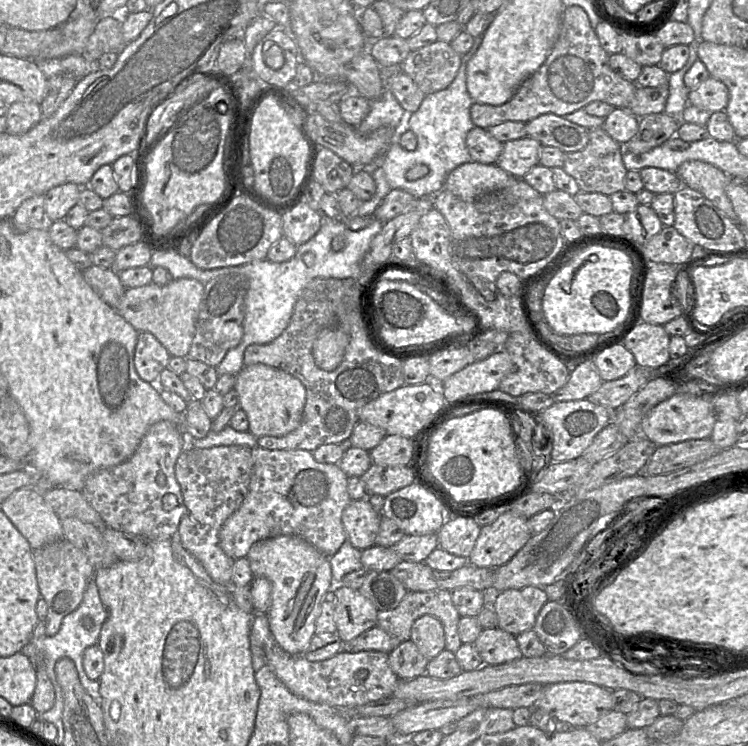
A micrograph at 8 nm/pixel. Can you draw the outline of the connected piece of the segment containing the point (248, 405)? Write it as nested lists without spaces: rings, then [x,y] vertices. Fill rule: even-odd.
[[[261,363],[243,366],[241,371],[236,375],[233,389],[238,393],[239,408],[247,415],[249,422],[248,431],[256,438],[262,436],[285,436],[300,425],[306,402],[306,389],[294,376]]]

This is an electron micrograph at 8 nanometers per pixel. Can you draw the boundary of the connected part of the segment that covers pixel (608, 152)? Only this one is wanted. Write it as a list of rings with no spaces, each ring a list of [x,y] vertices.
[[[603,127],[589,129],[589,141],[584,149],[578,152],[566,153],[562,169],[577,182],[581,192],[602,193],[610,196],[625,190],[623,145],[612,139]]]

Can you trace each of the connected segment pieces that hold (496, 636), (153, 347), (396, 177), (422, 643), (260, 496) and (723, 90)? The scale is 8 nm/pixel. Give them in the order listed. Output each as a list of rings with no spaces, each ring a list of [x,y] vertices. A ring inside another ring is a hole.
[[[483,629],[474,642],[485,665],[499,665],[522,657],[516,636],[501,629]]]
[[[139,332],[134,353],[134,366],[139,377],[150,383],[167,367],[170,354],[149,332]]]
[[[484,33],[475,37],[471,49],[462,56],[453,82],[444,90],[426,95],[418,110],[407,115],[399,136],[407,129],[411,130],[417,137],[416,149],[407,151],[398,141],[394,141],[387,152],[380,157],[380,166],[383,168],[391,190],[404,190],[416,199],[433,197],[443,190],[445,180],[451,171],[464,163],[473,162],[466,146],[466,136],[475,126],[470,116],[470,108],[474,102],[467,91],[466,68],[482,44],[483,35]],[[418,164],[426,165],[428,174],[417,180],[409,181],[406,177],[408,171]]]
[[[423,615],[412,625],[410,640],[428,660],[445,649],[445,634],[442,623],[431,615]]]
[[[255,446],[251,449],[253,468],[248,493],[241,506],[223,523],[219,531],[219,545],[234,561],[246,557],[251,546],[260,540],[297,535],[312,544],[326,557],[334,555],[346,540],[342,513],[351,502],[347,490],[348,476],[337,464],[317,462],[307,450],[268,450]]]
[[[709,76],[697,88],[690,90],[688,104],[710,113],[725,111],[729,101],[729,90],[720,80]]]

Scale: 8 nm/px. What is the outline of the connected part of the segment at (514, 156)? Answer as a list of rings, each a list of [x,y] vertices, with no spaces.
[[[530,137],[503,143],[503,150],[496,161],[501,169],[515,178],[522,179],[539,164],[542,144]]]

